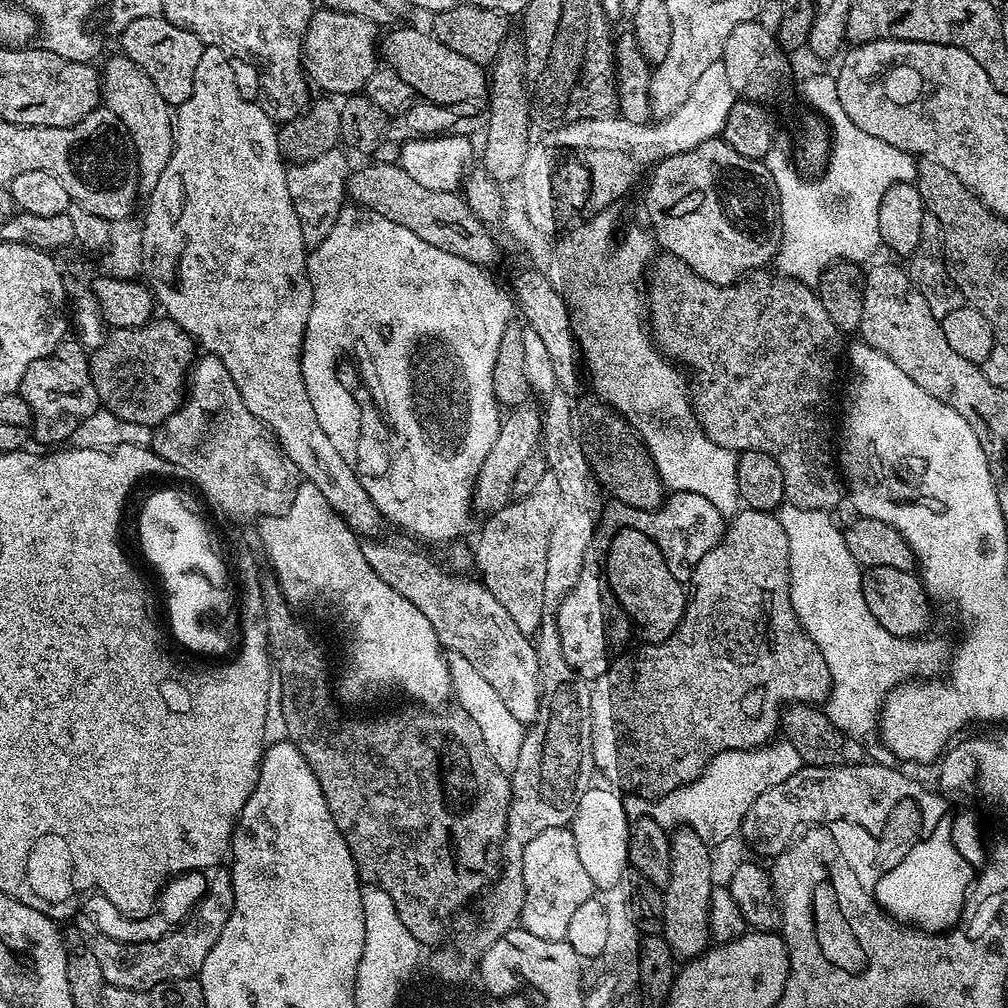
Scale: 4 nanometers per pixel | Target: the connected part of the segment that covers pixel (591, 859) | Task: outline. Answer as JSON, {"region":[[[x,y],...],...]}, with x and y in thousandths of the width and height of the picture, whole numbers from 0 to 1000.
{"region":[[[585,780],[577,788],[573,796],[573,804],[569,808],[565,818],[569,827],[569,835],[573,839],[573,852],[577,854],[577,859],[581,862],[581,867],[585,867],[585,875],[588,882],[607,881],[616,876],[620,865],[624,864],[623,856],[623,819],[625,816],[625,808],[619,802],[620,791],[614,785],[606,781],[591,782]]]}

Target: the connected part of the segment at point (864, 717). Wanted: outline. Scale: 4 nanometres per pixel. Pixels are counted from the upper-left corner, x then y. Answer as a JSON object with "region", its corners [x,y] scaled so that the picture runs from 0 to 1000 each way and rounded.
{"region":[[[778,498],[772,505],[772,511],[776,518],[776,526],[780,526],[780,534],[782,535],[782,545],[784,546],[784,593],[788,601],[788,609],[792,613],[792,617],[800,625],[800,629],[808,637],[808,641],[812,641],[812,645],[815,645],[815,653],[819,653],[819,661],[823,665],[823,673],[825,674],[825,683],[821,686],[820,694],[816,695],[815,705],[823,712],[823,716],[827,716],[827,720],[831,720],[831,724],[837,727],[842,735],[854,734],[857,742],[861,745],[860,753],[866,758],[873,758],[876,762],[890,761],[891,755],[889,749],[881,743],[876,736],[871,733],[871,719],[873,717],[873,704],[877,701],[877,693],[883,688],[883,685],[887,685],[891,679],[897,678],[899,675],[906,673],[929,673],[934,670],[941,662],[945,644],[940,643],[940,639],[935,632],[929,631],[926,635],[922,633],[898,633],[883,629],[883,625],[879,625],[871,617],[871,613],[867,613],[867,609],[863,609],[863,601],[859,601],[859,593],[855,589],[855,564],[850,560],[847,550],[843,550],[843,546],[839,542],[839,534],[837,533],[834,521],[829,521],[824,516],[821,508],[813,508],[812,506],[800,506],[793,504],[787,500]]]}

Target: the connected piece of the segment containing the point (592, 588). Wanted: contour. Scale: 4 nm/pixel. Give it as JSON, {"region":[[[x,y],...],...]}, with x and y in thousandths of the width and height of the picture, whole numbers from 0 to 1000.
{"region":[[[580,555],[573,577],[563,586],[552,606],[558,649],[567,664],[584,677],[602,667],[607,656],[624,642],[625,628],[625,616],[605,585],[603,574],[599,572],[598,559],[587,555]]]}

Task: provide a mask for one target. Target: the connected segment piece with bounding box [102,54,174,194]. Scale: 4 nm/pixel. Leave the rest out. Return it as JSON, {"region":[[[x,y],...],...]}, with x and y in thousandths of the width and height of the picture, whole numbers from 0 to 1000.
{"region":[[[116,54],[101,66],[101,103],[114,113],[123,123],[129,136],[129,147],[133,152],[133,170],[140,191],[146,192],[157,185],[157,177],[161,177],[161,169],[165,169],[165,161],[169,161],[169,153],[173,142],[173,111],[157,93],[153,81],[127,56]]]}

